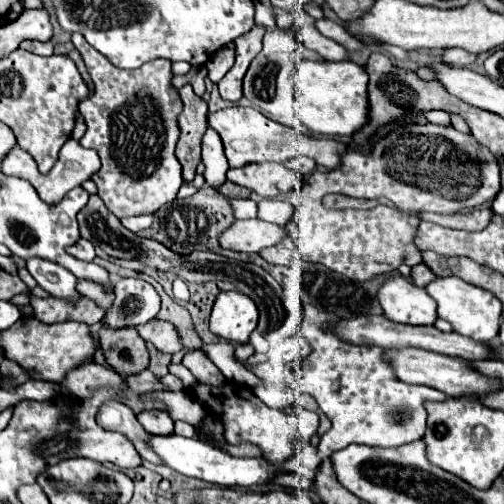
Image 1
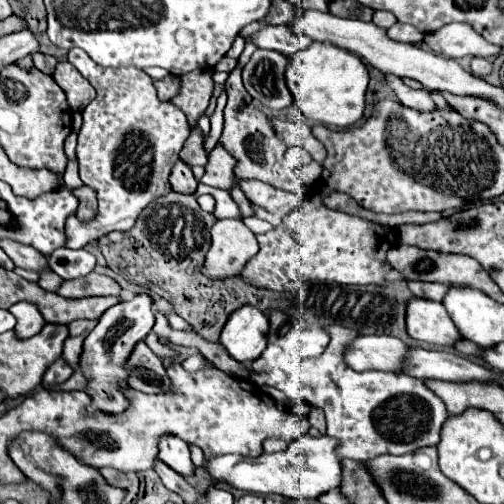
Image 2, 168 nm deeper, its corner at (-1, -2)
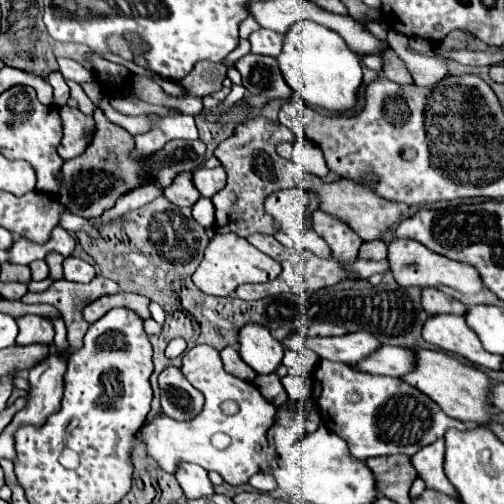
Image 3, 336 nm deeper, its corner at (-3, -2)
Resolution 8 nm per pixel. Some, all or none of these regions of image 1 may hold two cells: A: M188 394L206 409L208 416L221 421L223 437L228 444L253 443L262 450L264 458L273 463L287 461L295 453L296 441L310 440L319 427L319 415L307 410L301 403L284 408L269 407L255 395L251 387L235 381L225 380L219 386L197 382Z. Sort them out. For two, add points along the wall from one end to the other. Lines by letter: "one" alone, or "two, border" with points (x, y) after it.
A: one

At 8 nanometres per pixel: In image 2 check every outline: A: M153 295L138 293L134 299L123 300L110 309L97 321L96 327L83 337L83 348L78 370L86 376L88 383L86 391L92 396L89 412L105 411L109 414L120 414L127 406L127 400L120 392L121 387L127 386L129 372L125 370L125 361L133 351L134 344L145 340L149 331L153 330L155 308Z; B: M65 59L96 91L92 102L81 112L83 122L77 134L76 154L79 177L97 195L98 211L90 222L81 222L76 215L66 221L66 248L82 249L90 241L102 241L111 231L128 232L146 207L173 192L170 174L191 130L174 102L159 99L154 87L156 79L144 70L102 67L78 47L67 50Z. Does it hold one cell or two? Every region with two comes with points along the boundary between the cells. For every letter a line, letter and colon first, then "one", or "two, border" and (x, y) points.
A: one
B: one

